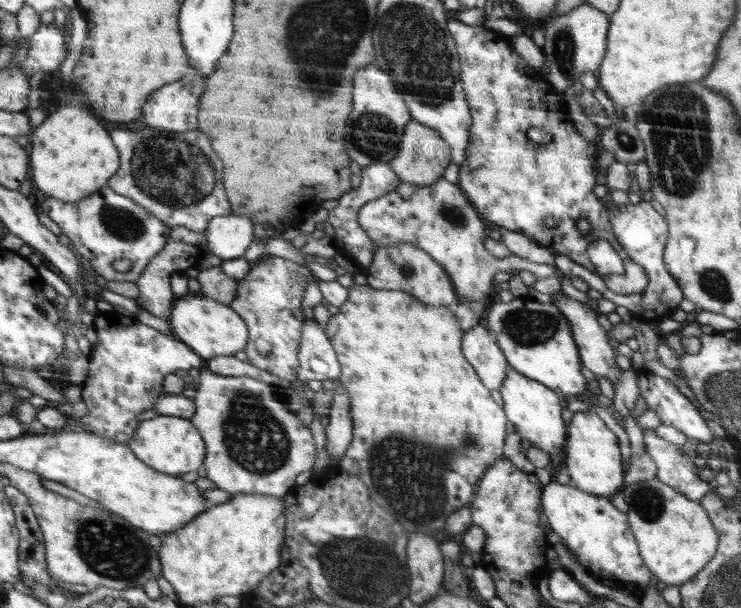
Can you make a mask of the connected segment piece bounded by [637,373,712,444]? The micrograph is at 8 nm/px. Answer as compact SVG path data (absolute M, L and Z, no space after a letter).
M646 373L637 377L637 385L639 396L648 404L647 411L656 412L661 424L674 426L684 432L687 438L710 444L712 432L708 430L704 417L696 412L696 408L672 384L654 373Z

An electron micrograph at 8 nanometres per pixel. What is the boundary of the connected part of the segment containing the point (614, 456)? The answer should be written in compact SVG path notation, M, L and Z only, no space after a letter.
M575 412L569 426L569 445L566 447L566 466L571 483L580 490L596 496L612 496L624 484L622 472L622 456L618 448L618 440L610 428L596 416L595 412Z

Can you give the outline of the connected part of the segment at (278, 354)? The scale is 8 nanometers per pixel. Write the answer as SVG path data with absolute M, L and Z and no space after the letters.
M265 255L253 263L244 278L237 279L236 296L228 305L248 324L249 342L244 349L247 361L290 382L296 381L300 368L296 354L304 322L302 296L310 280L312 274L304 265L275 255Z

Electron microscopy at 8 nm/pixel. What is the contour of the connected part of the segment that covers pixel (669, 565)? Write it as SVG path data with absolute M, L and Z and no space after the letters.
M656 476L650 480L641 480L626 485L626 490L622 491L622 496L629 506L627 514L629 515L630 527L633 529L633 535L636 536L641 557L651 575L654 575L658 581L666 583L666 585L684 585L701 573L702 568L714 557L719 538L713 522L702 504L690 502L690 498L686 498L685 494L660 482Z

